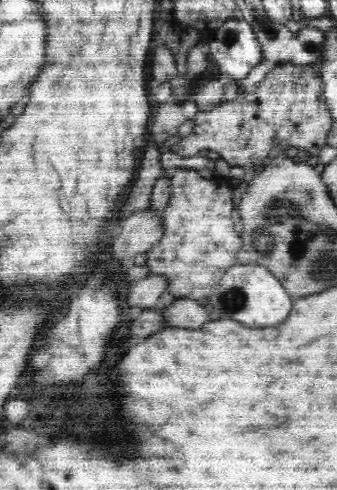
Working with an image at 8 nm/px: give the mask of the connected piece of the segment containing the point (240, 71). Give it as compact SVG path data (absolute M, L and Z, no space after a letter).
M239 16L227 19L207 42L209 58L226 80L246 78L253 66L261 62L261 43L250 23Z

